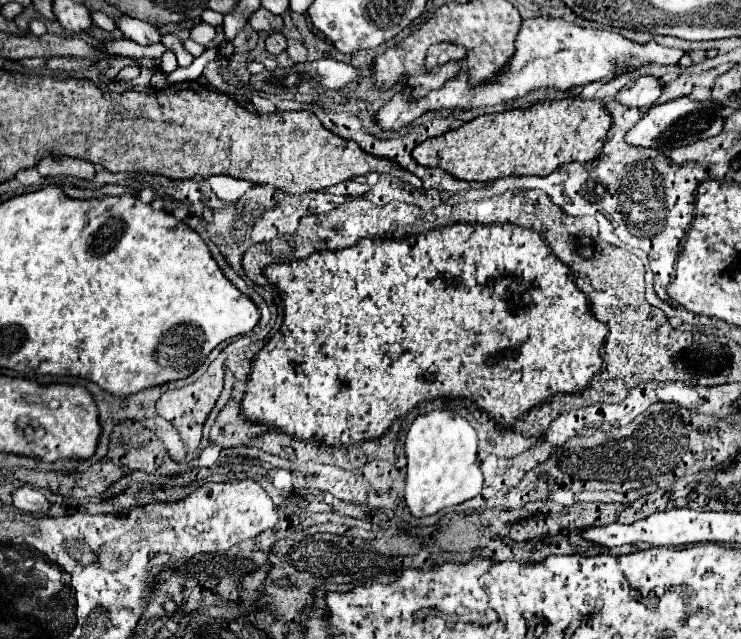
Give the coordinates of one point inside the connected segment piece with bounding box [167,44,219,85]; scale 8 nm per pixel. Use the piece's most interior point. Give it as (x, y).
(192, 72)

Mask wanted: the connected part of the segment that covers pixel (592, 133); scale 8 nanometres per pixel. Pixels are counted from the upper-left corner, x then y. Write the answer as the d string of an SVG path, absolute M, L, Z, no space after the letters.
M577 98L553 100L553 102L547 100L527 110L507 110L501 114L477 116L455 130L449 130L437 138L429 138L423 144L415 146L411 150L411 156L421 166L443 168L457 180L465 180L465 182L491 182L505 176L527 176L527 174L547 176L561 164L591 162L593 158L597 158L609 128L611 128L611 116L603 108L603 104L597 100L589 100L589 102L583 102Z

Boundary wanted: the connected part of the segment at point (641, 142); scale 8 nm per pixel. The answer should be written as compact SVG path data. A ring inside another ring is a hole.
M683 96L661 106L651 106L647 114L625 134L625 142L651 150L671 150L693 144L703 138L717 136L721 130L723 130L723 116L715 112L715 104L703 106L701 102L693 102Z

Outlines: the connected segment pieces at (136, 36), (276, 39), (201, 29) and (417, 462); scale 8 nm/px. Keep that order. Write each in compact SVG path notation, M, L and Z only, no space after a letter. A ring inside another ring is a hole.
M121 16L121 18L117 20L117 28L119 28L129 40L133 40L133 42L137 42L137 44L149 46L149 44L161 42L161 34L159 34L159 30L157 30L155 26L143 22L143 20L131 18L131 16Z
M273 32L273 34L269 34L269 38L265 40L265 46L267 46L267 52L271 52L271 54L281 54L285 48L287 48L287 44L285 44L285 36L283 34L279 34L279 32Z
M201 22L201 24L197 24L197 26L191 30L189 38L191 38L193 42L197 42L197 44L209 46L209 44L213 42L213 38L215 38L215 28L209 26L209 24L205 24L205 22Z
M447 410L417 416L405 442L407 478L405 504L415 518L437 514L447 506L457 506L481 492L483 476L477 458L477 434L473 426Z

